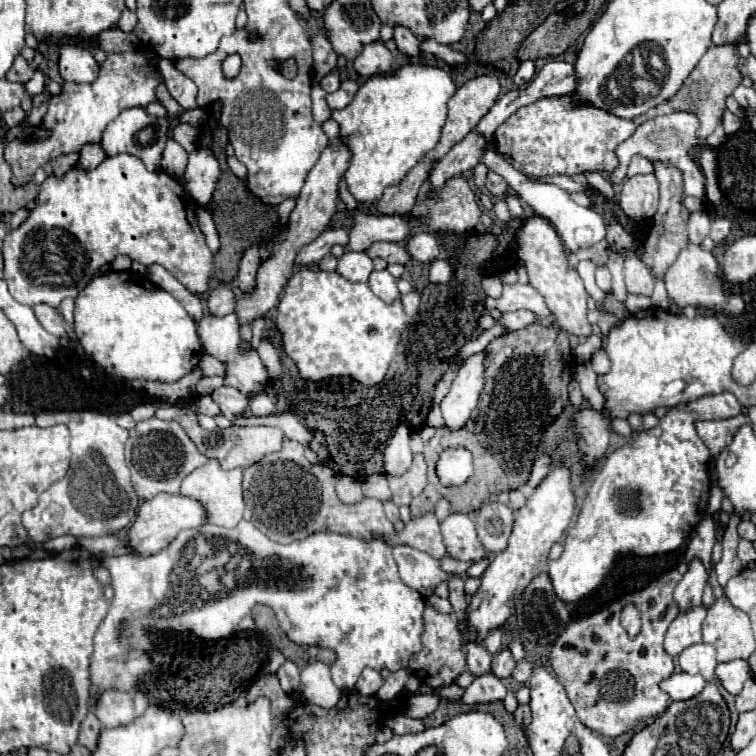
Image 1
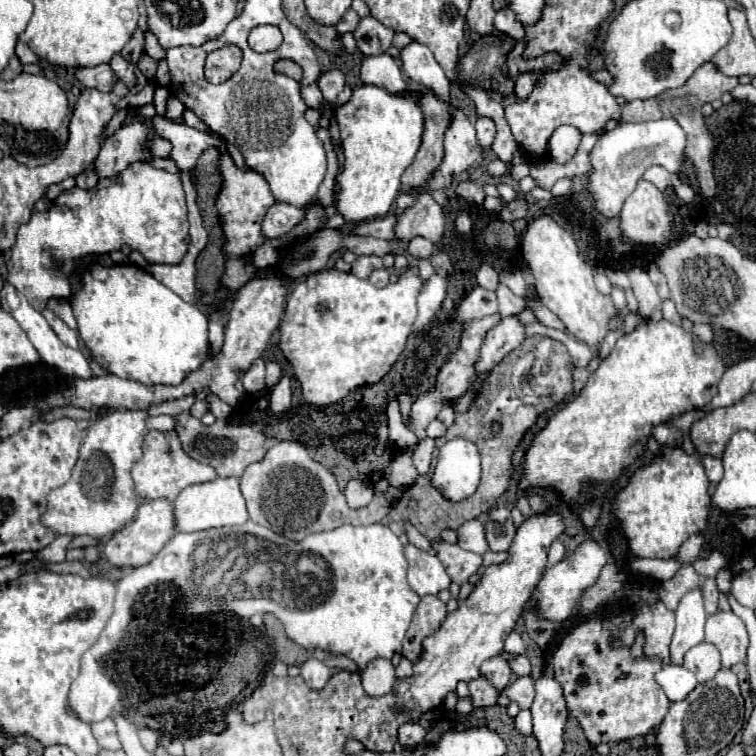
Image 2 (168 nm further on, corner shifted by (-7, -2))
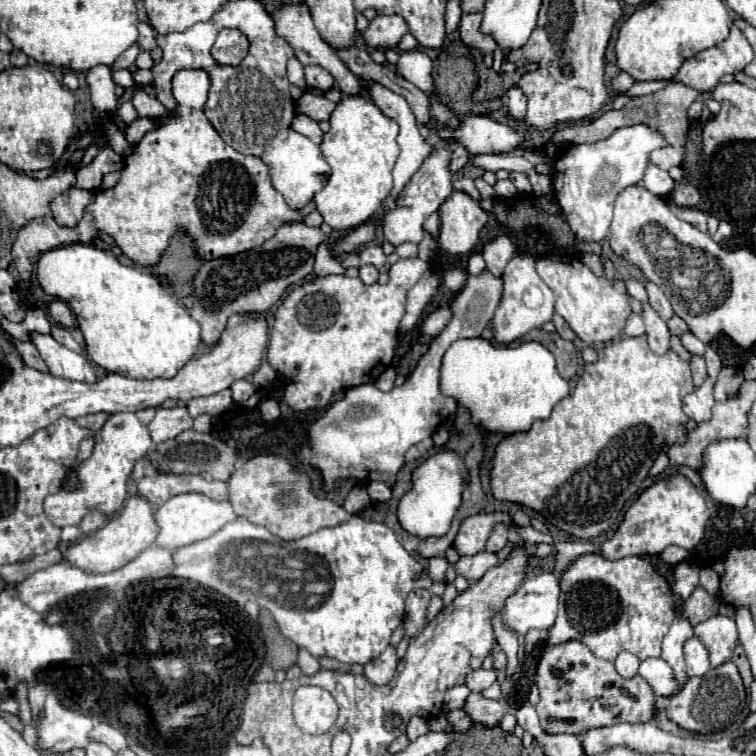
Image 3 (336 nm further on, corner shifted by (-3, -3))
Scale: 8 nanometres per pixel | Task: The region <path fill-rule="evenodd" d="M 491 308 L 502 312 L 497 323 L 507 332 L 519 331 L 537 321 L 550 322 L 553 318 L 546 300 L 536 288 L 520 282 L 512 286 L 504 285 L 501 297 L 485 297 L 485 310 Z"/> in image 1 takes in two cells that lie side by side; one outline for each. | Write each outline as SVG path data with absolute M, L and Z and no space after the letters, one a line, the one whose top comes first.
M516 282L512 286L503 286L502 296L496 299L485 297L485 310L491 308L499 309L501 312L512 312L518 310L532 311L537 315L538 321L550 322L553 313L548 308L546 300L532 285Z
M522 309L512 312L502 312L497 323L499 323L500 326L505 327L507 332L514 332L519 331L519 329L524 329L524 327L537 321L537 315L534 315L532 311Z

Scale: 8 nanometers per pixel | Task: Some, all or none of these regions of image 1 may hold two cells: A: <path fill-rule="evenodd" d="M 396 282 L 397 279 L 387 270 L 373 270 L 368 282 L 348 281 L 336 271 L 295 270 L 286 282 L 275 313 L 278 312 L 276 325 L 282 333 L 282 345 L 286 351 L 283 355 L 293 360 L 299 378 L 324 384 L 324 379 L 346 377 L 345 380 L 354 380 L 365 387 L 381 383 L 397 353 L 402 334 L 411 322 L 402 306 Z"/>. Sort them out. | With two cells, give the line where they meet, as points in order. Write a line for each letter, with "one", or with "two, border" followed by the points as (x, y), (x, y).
A: two, border (367, 282), (369, 288), (385, 303), (393, 302), (397, 298), (400, 299)

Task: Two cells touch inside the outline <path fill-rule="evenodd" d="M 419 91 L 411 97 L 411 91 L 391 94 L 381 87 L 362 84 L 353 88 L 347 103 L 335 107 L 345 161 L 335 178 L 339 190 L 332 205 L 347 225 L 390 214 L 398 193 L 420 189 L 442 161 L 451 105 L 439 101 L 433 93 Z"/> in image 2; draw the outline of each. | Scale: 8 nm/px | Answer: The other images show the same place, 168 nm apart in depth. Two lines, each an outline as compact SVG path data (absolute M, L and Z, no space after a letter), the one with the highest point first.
M362 84L353 88L347 103L335 107L345 161L335 178L339 190L332 205L349 226L393 211L401 191L401 176L413 162L423 133L423 110L410 93L391 94L381 87Z
M419 90L419 95L416 93L417 102L419 102L420 109L423 110L423 133L421 136L421 142L417 154L411 162L411 165L407 167L403 176L401 176L401 188L400 190L420 189L424 183L426 183L431 177L433 171L437 169L439 163L443 159L444 155L444 133L449 123L451 123L451 105L439 101L433 93Z

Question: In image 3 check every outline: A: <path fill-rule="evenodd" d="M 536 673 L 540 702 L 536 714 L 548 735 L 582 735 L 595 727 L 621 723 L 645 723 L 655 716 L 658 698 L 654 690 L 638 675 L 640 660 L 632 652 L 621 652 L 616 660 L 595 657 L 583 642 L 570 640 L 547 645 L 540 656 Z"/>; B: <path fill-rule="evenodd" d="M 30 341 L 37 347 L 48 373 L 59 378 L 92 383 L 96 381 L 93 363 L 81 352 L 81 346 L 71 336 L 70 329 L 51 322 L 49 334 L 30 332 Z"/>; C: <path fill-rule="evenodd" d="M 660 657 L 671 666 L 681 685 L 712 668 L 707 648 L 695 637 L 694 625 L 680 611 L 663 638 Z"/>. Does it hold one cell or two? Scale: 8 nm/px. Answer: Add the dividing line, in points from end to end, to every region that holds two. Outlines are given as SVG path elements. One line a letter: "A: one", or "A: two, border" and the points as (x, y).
A: two, border (614, 661), (616, 671), (623, 677), (627, 678), (638, 675)
B: two, border (50, 333), (55, 340), (76, 352)
C: two, border (694, 637), (691, 637), (683, 647), (685, 675), (688, 678)

